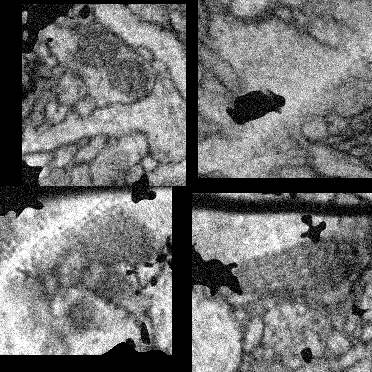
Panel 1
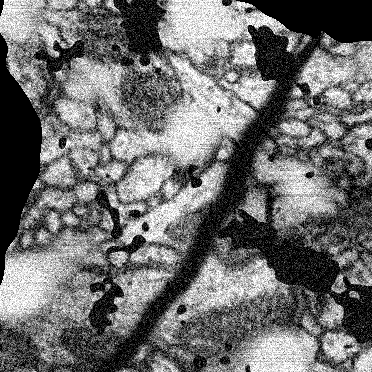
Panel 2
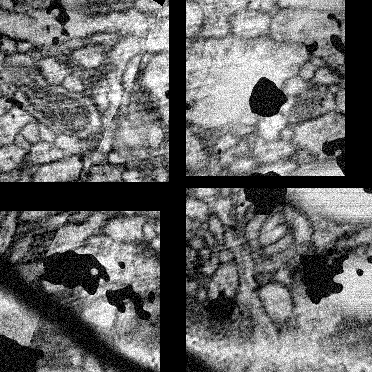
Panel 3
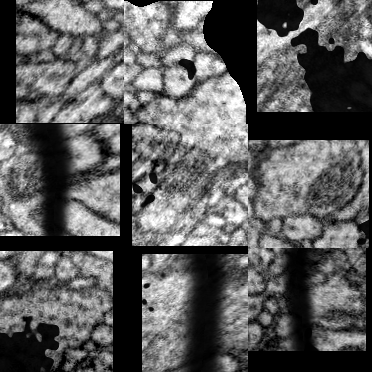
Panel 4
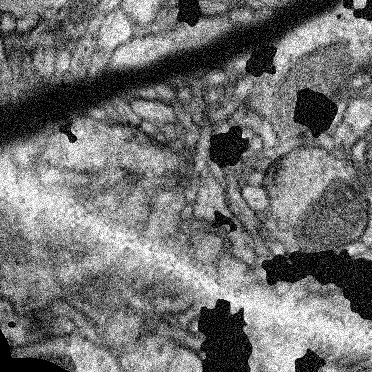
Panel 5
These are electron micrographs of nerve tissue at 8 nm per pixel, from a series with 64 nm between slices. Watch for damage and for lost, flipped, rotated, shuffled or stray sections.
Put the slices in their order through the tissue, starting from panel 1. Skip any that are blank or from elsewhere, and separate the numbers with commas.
1, 2, 4, 3, 5

